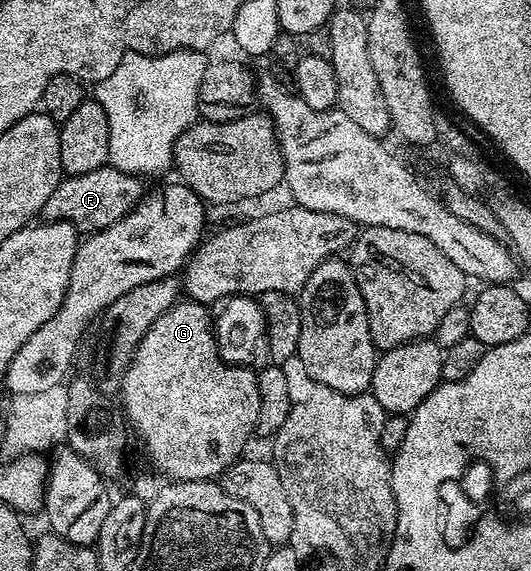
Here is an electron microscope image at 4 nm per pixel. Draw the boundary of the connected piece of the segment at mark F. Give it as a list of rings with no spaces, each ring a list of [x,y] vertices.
[[[112,166],[92,169],[92,173],[66,175],[52,189],[52,197],[42,207],[41,218],[46,221],[65,221],[82,233],[93,233],[112,226],[133,210],[144,196],[143,180]]]

